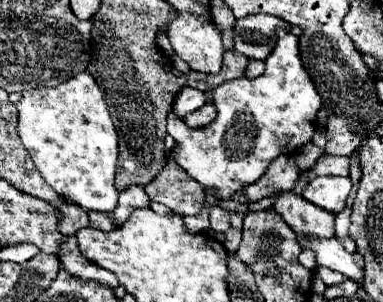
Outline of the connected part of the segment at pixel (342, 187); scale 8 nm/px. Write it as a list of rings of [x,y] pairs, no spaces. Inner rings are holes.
[[[332,177],[332,181],[316,181],[316,191],[310,191],[308,195],[302,195],[302,197],[318,205],[320,209],[338,213],[346,207],[350,189],[352,189],[350,177]]]

